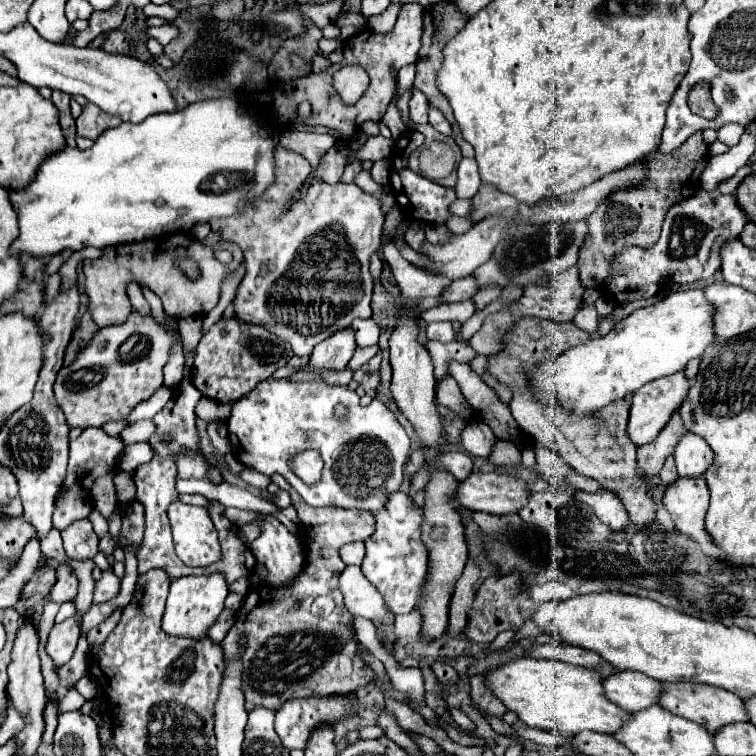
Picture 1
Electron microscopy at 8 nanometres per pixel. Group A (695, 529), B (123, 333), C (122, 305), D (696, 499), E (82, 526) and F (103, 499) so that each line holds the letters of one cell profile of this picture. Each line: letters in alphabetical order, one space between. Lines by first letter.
A D
B
C
E
F

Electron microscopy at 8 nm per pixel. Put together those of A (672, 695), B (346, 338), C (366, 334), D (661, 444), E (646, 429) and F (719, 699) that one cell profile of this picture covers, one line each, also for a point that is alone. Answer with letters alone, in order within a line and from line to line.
A F
B
C
D
E

